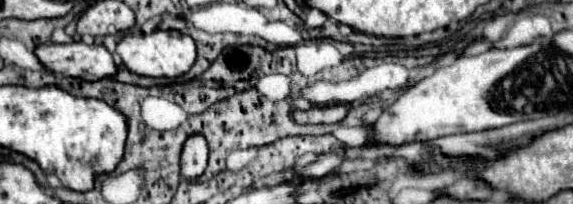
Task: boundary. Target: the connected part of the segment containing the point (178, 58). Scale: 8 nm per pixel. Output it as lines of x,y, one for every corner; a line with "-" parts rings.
155,30
151,34
125,34
117,44
117,54
123,58
123,64
141,76
165,76
177,78
185,74
197,60
195,42
191,36
177,30

